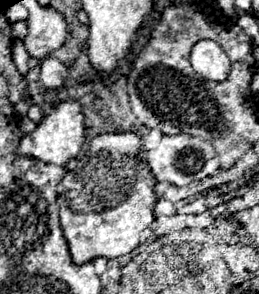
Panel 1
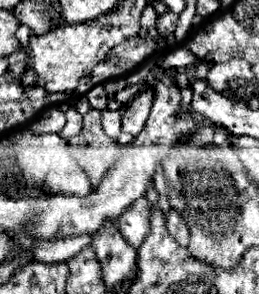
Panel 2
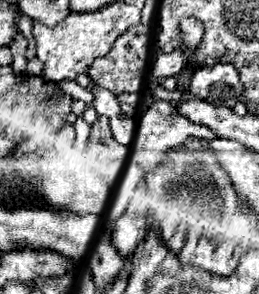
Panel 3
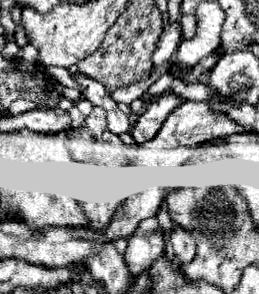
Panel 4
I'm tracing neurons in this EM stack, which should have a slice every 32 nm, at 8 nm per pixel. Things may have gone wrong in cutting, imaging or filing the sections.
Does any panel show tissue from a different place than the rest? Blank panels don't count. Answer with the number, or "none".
1

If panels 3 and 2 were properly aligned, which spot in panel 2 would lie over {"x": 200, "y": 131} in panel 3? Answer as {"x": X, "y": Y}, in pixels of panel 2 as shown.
{"x": 216, "y": 127}

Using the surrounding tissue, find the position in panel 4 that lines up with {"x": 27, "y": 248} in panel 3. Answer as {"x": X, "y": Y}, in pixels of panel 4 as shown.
{"x": 7, "y": 255}

